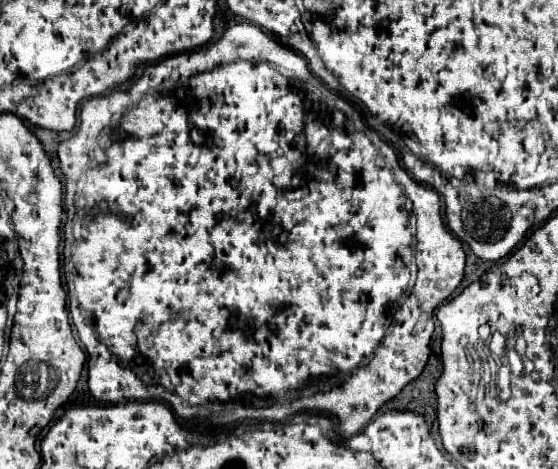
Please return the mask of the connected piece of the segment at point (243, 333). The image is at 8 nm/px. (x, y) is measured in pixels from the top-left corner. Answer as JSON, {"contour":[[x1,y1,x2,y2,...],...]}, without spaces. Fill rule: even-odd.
{"contour":[[239,23,229,27,217,43,181,55,171,55,161,59,159,65,145,67,143,75,129,87,129,91,111,91,107,95,83,101,79,111,79,129,71,139,59,143,57,155,65,175,67,223,63,227,63,251,69,253,63,257,63,271,67,271,69,315,89,357,87,385,97,401,147,401,151,383,157,387,167,387,167,391,175,391,175,397,181,401,171,405,175,415,189,425,199,423,203,427,199,431,219,431,229,423,244,421,246,418,285,421,295,413,309,411,337,419,339,437,349,439,371,421,383,403,391,401,409,381,421,375,429,359,433,313,439,303,443,303,459,287,465,273,463,245,441,221,439,195,431,187,413,181,399,164,393,147,377,132,367,128,362,119,351,123,352,120,347,119,331,101,327,103,323,95,329,93,325,91,327,89,317,81,317,77,309,75,309,67,303,57,271,39,261,31,261,27,253,23],[332,380,335,380,335,387,327,389,327,384,332,384]]}

